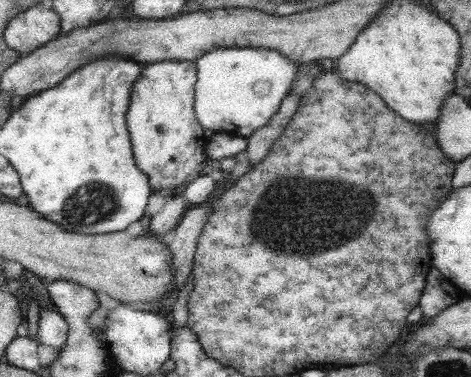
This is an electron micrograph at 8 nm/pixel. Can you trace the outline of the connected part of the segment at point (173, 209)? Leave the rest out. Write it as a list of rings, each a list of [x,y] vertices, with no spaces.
[[[181,195],[165,196],[163,207],[149,220],[149,235],[164,241],[166,233],[175,229],[177,221],[184,214],[185,202],[186,200]]]

